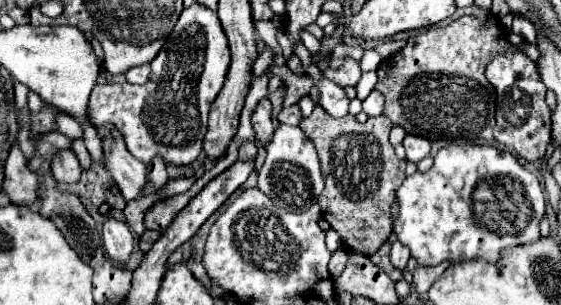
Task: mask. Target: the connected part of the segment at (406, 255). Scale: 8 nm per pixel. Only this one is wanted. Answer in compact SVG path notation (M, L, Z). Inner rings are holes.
M392 243L392 251L390 251L390 261L394 267L398 269L406 269L406 263L410 259L410 251L402 245L402 243Z

